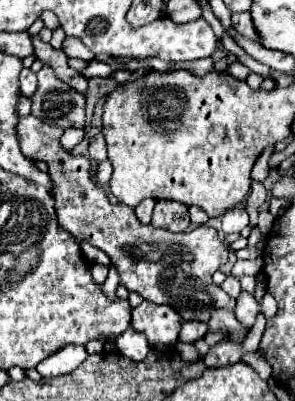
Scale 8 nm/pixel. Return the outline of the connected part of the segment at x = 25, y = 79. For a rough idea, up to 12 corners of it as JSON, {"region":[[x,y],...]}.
{"region":[[29,68],[21,70],[21,94],[27,98],[37,90],[37,78]]}

